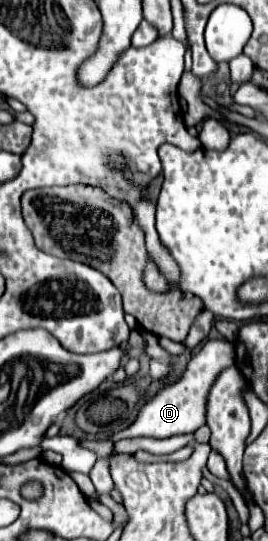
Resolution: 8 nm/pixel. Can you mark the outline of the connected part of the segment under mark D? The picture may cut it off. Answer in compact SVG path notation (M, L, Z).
M226 339L208 341L202 347L202 351L196 353L192 357L192 361L188 363L184 377L178 383L158 391L140 409L136 423L132 423L132 427L128 427L128 431L120 431L120 435L112 435L112 441L120 441L126 437L158 437L158 439L164 439L164 437L172 437L172 435L194 433L196 429L206 425L206 401L208 401L210 387L218 379L220 371L234 365L234 359L236 359L234 357L234 345L230 341L226 341Z

